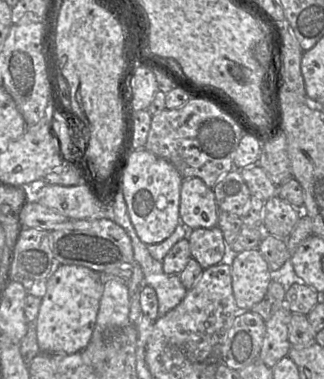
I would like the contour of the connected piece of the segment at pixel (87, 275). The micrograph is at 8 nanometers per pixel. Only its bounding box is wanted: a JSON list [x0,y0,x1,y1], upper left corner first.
[36,265,103,354]

